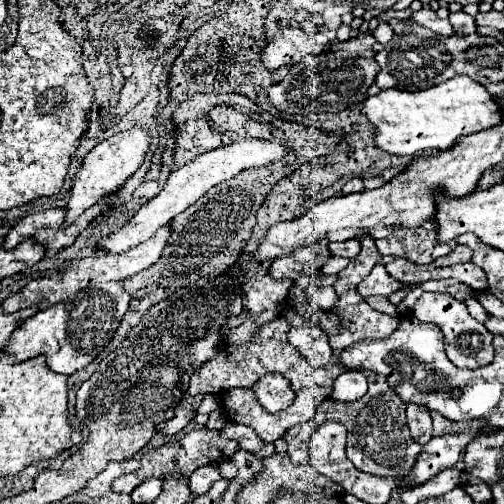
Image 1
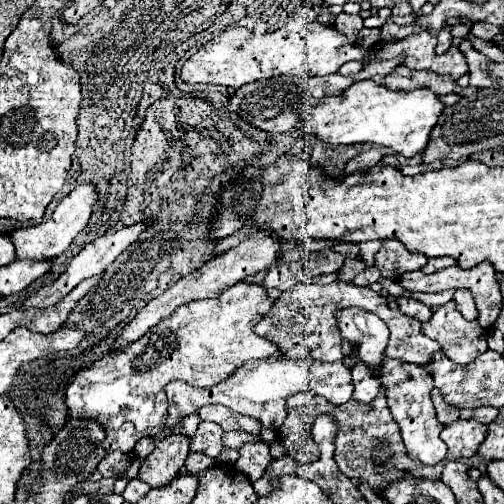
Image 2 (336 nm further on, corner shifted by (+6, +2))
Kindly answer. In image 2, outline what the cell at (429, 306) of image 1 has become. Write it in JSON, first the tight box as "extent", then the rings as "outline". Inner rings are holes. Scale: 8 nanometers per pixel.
{"extent":[422,300,488,364],"outline":[[[450,300],[442,306],[438,306],[432,314],[432,318],[428,322],[422,324],[422,334],[436,340],[442,346],[442,352],[456,364],[468,364],[474,358],[478,358],[484,350],[488,350],[486,346],[486,330],[478,324],[478,322],[468,322],[456,308],[456,302]]]}

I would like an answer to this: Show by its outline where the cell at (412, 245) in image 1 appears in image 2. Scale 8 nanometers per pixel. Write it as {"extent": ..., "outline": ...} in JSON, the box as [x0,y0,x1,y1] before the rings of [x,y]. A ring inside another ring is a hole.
{"extent":[374,240,428,280],"outline":[[[384,240],[380,252],[374,258],[374,266],[382,272],[384,278],[396,280],[408,270],[420,270],[428,258],[420,252],[408,252],[400,240]]]}

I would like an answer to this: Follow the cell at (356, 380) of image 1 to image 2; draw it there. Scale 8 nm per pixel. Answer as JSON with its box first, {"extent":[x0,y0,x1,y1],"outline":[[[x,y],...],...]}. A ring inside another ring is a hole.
{"extent":[352,368,380,404],"outline":[[[352,368],[352,376],[354,376],[354,394],[352,398],[360,404],[368,404],[372,398],[376,398],[378,390],[380,390],[380,382],[376,382],[372,376],[364,376],[360,370]]]}

